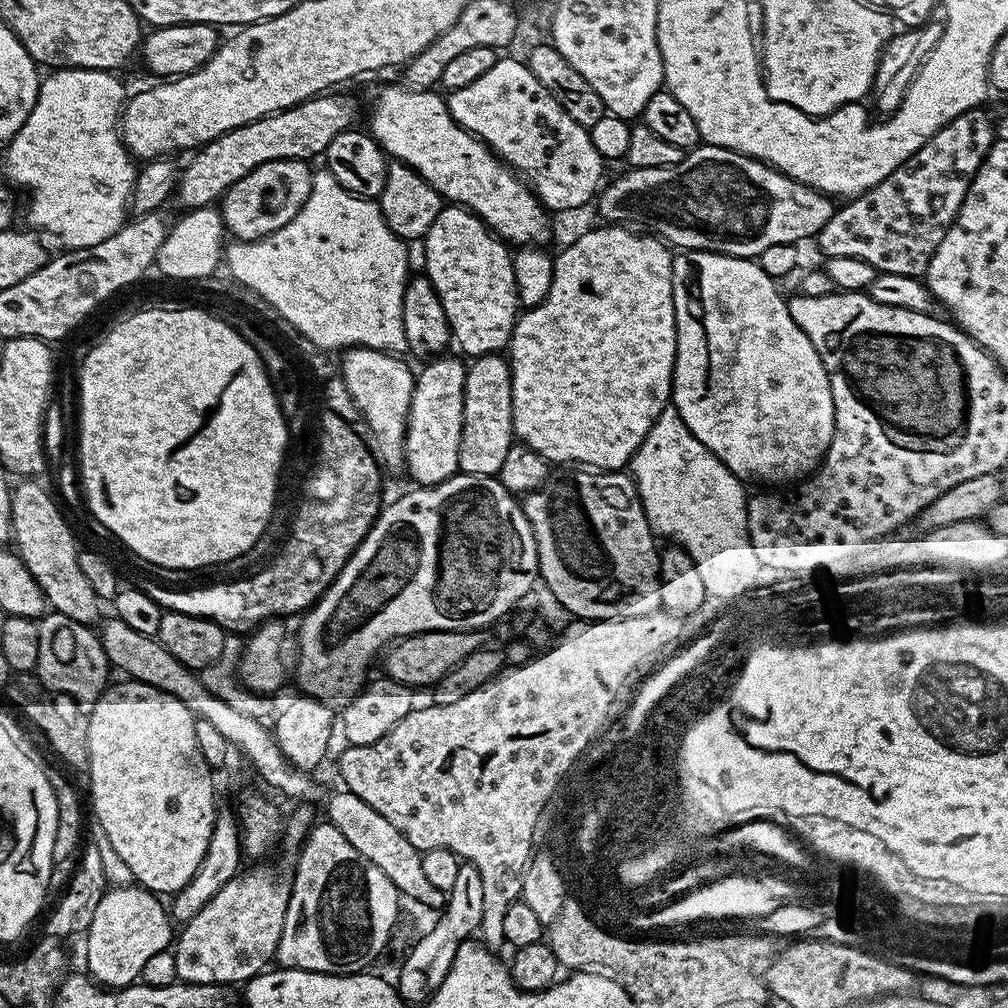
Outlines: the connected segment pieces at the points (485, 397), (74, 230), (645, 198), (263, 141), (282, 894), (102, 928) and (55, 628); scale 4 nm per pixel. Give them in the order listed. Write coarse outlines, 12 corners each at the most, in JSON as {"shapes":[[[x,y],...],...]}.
{"shapes":[[[512,366],[466,369],[459,471],[499,477],[514,443]],[[99,68],[40,81],[4,172],[68,250],[125,223],[126,91]],[[701,143],[628,168],[601,221],[758,258],[811,241],[833,197]],[[314,96],[203,145],[179,173],[181,209],[215,205],[266,162],[323,157],[357,123]],[[247,868],[174,940],[177,981],[269,967],[292,881]],[[109,887],[86,933],[87,975],[126,988],[174,940],[159,895]],[[49,611],[35,675],[53,694],[95,704],[110,665],[89,625]]]}

